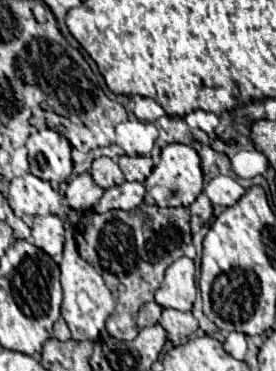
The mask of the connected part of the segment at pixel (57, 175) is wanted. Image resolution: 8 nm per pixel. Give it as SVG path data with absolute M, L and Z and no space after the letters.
M38 130L30 134L28 142L28 162L30 172L48 182L64 182L72 174L70 142L52 130Z

